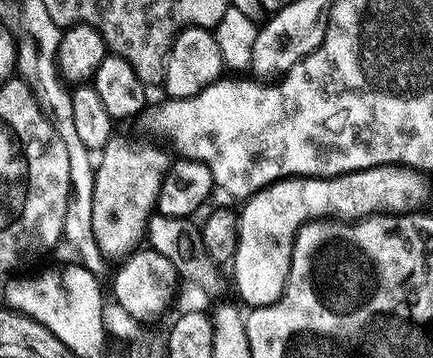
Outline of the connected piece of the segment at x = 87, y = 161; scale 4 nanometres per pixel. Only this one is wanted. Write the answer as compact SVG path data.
M24 64L16 68L17 73L21 76L21 79L27 81L31 84L33 92L36 93L37 100L39 102L40 108L43 110L47 119L55 128L55 132L58 134L59 138L62 140L63 145L66 146L66 154L69 155L70 161L70 184L72 193L68 197L68 204L66 210L66 222L63 224L63 236L64 238L59 241L54 249L55 256L59 258L59 263L65 265L79 265L84 267L96 277L103 277L106 270L106 258L98 250L98 244L94 238L93 223L91 221L91 215L93 213L93 184L95 176L95 163L92 155L92 150L87 146L83 145L82 141L79 140L79 135L75 130L74 123L74 108L73 100L71 95L60 86L61 81L59 78L59 71L48 72L48 68L44 68L45 73L40 72L40 68L36 68L36 64L32 64L32 68L24 68Z

